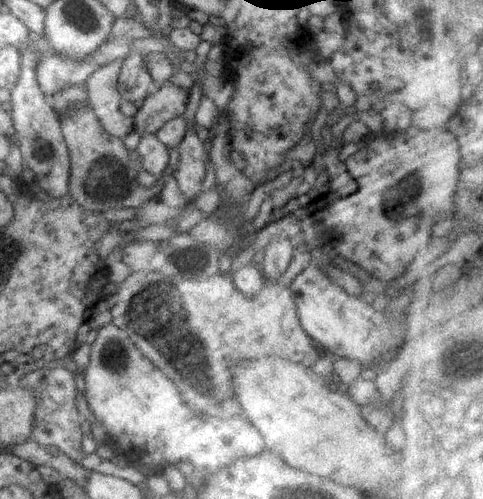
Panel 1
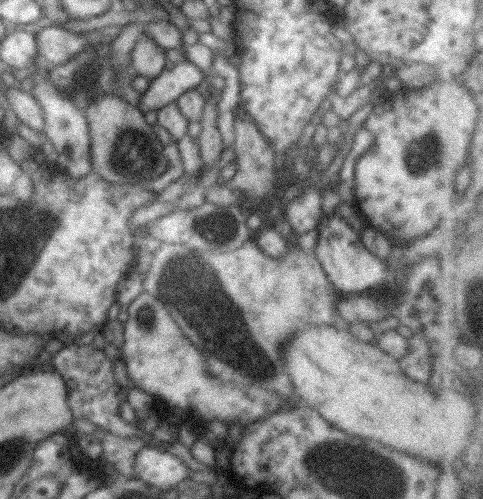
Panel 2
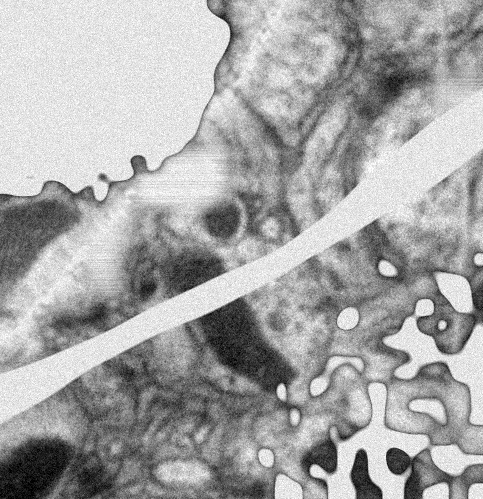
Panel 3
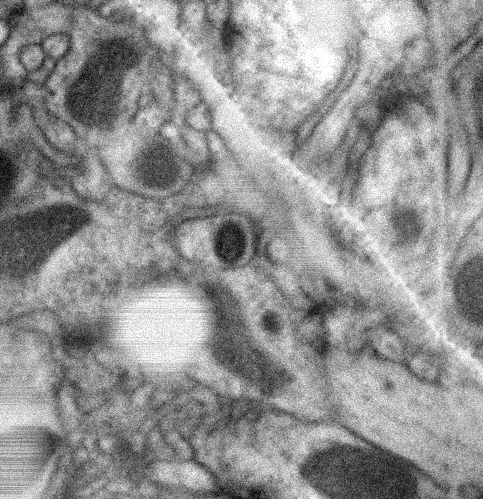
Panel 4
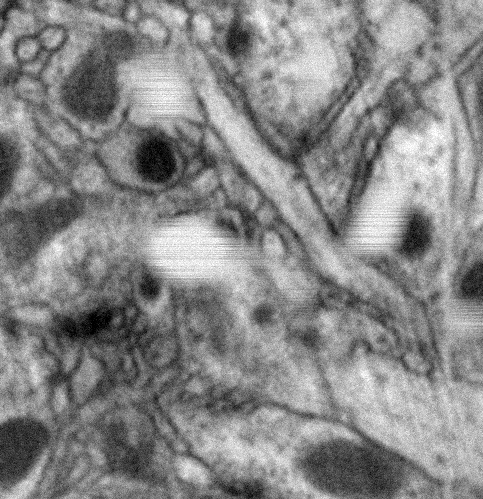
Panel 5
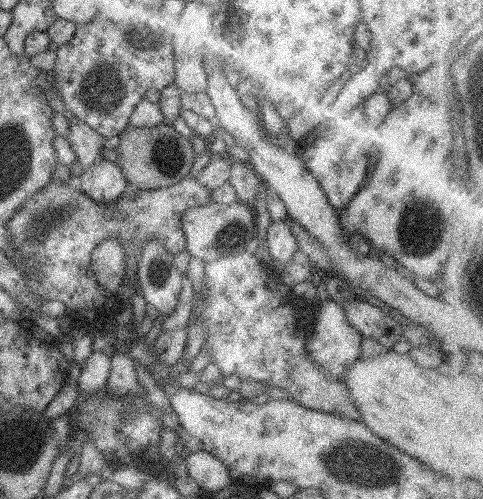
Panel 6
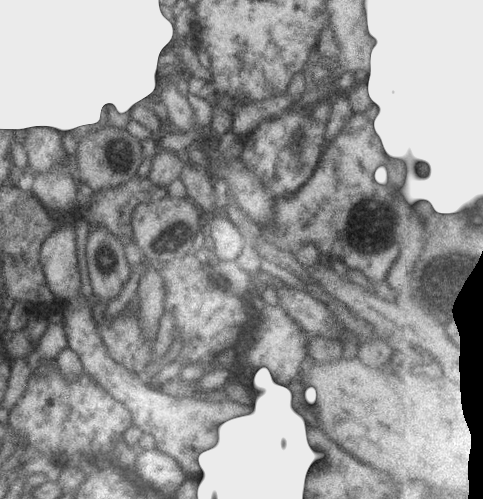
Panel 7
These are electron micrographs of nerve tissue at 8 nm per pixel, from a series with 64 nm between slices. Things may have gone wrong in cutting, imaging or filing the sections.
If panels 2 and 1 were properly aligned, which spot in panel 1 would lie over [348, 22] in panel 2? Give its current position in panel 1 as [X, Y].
[337, 64]

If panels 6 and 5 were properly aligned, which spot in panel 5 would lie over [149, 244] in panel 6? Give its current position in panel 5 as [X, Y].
[141, 249]

